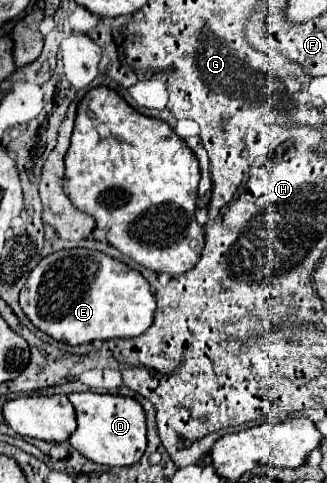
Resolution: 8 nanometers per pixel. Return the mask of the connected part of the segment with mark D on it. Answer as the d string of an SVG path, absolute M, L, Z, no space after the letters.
M92 391L70 393L68 399L76 409L78 421L78 427L68 441L80 455L108 467L128 467L140 461L146 449L146 417L136 399L110 393L100 395Z

